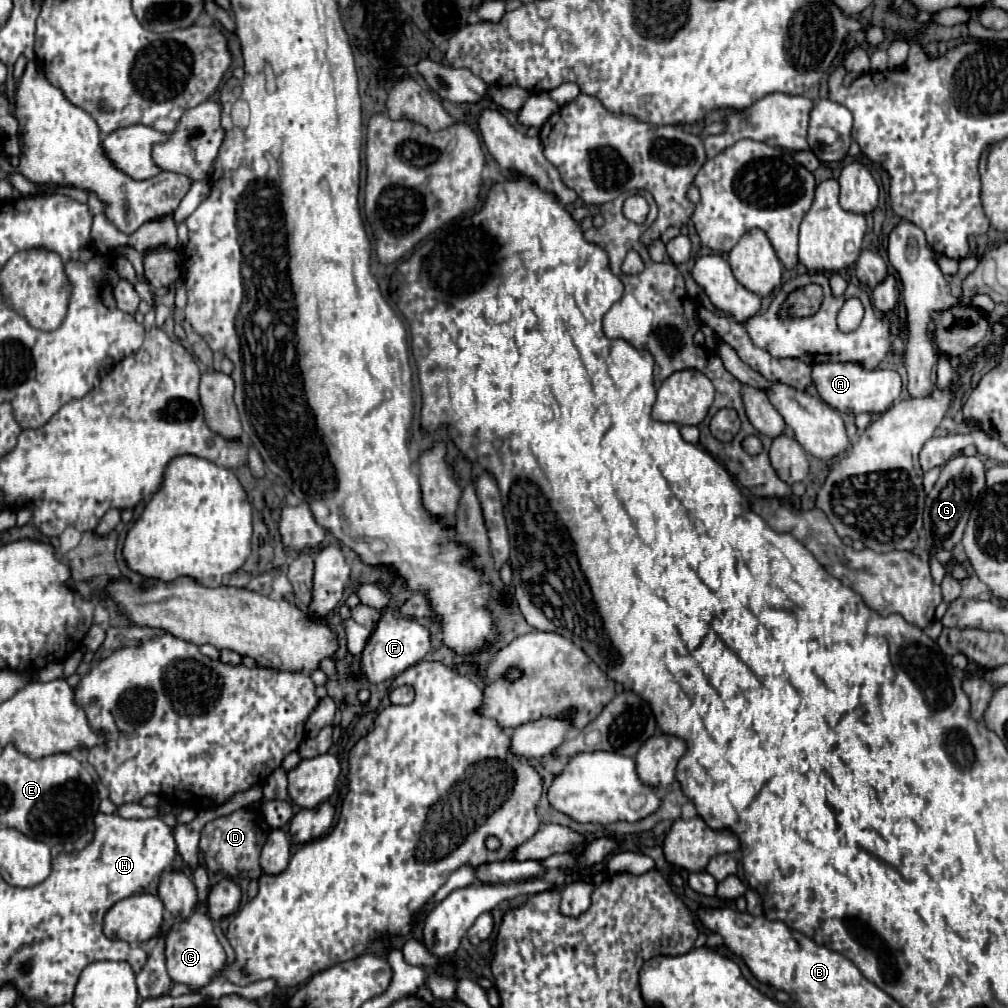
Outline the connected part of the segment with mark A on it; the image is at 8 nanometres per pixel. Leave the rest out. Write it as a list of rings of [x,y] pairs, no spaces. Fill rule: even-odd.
[[[830,361],[818,363],[812,369],[812,379],[820,397],[840,413],[848,415],[858,415],[864,411],[868,411],[870,415],[880,415],[900,397],[902,391],[902,379],[896,371],[892,369],[866,371],[856,363],[830,363]]]

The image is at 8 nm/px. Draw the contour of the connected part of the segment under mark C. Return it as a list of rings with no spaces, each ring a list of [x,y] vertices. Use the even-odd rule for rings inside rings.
[[[204,909],[194,911],[188,919],[178,921],[172,931],[166,937],[166,961],[168,961],[168,973],[174,983],[188,985],[190,989],[206,987],[212,983],[216,975],[222,973],[226,965],[226,953],[214,935],[214,923],[206,917]]]

